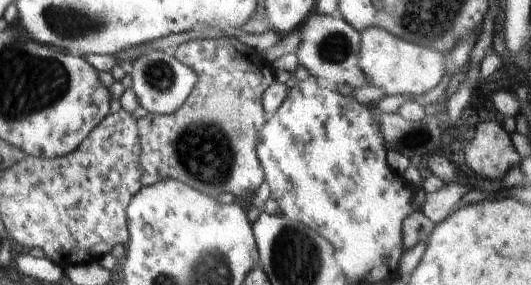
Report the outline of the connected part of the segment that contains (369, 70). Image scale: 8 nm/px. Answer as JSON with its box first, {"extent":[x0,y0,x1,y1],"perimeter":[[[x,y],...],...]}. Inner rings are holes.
{"extent":[358,27,446,98],"perimeter":[[[368,27],[360,33],[358,66],[368,78],[368,86],[380,87],[387,96],[407,95],[414,98],[428,93],[446,74],[446,56],[418,43],[406,42],[388,30]]]}

